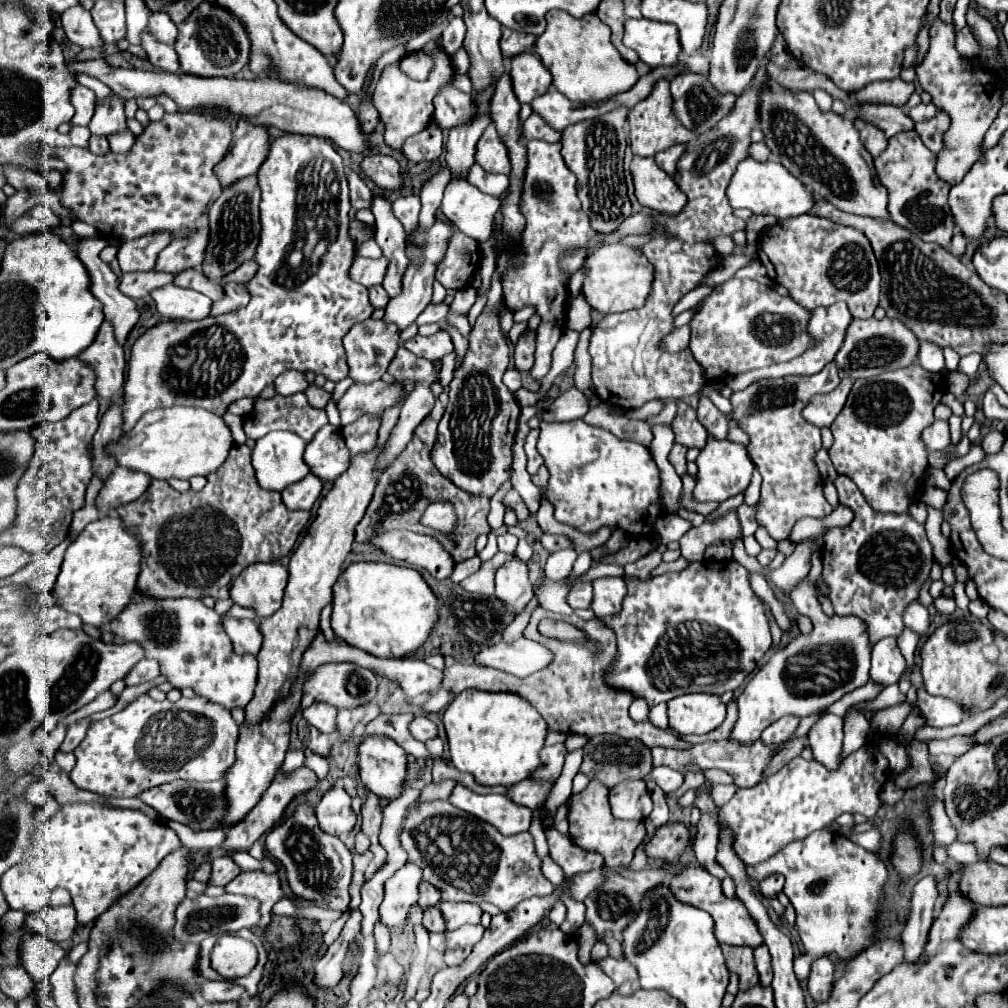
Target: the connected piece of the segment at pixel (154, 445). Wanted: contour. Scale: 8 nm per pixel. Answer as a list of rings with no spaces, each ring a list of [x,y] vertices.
[[[169,407],[143,415],[131,431],[107,445],[107,453],[119,467],[147,473],[153,479],[191,479],[193,475],[209,475],[219,469],[231,445],[231,431],[219,415],[197,407]]]

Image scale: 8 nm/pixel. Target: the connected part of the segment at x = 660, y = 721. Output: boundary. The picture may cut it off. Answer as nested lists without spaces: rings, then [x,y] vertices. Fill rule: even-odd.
[[[659,703],[659,705],[651,707],[649,709],[649,719],[655,727],[665,731],[667,729],[667,703]]]

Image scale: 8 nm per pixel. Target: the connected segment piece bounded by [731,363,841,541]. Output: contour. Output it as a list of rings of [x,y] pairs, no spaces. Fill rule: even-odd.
[[[829,363],[823,371],[809,377],[759,379],[731,395],[731,419],[749,435],[747,453],[763,477],[755,521],[777,541],[789,539],[791,529],[799,519],[823,519],[833,511],[823,497],[823,477],[813,459],[821,449],[821,433],[819,427],[801,419],[801,409],[813,395],[833,391],[839,381],[837,365]]]

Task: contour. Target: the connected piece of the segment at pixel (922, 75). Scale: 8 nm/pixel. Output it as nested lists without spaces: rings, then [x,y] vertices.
[[[939,17],[929,27],[929,51],[915,67],[915,73],[923,91],[931,95],[933,105],[951,117],[951,127],[945,135],[945,149],[937,155],[937,175],[945,181],[961,181],[971,165],[981,157],[979,147],[983,135],[1003,105],[1001,97],[1007,81],[1003,81],[993,71],[987,71],[987,67],[983,67],[977,57],[965,59],[955,49],[955,25],[945,23]]]

